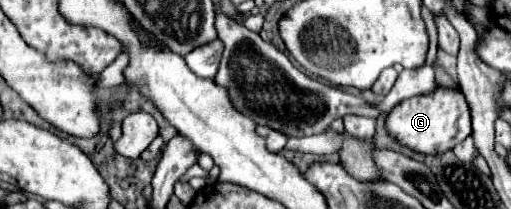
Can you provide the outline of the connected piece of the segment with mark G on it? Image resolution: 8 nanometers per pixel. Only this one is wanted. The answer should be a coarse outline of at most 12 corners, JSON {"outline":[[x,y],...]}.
{"outline":[[437,87],[387,113],[395,141],[423,155],[471,133],[463,93]]}

